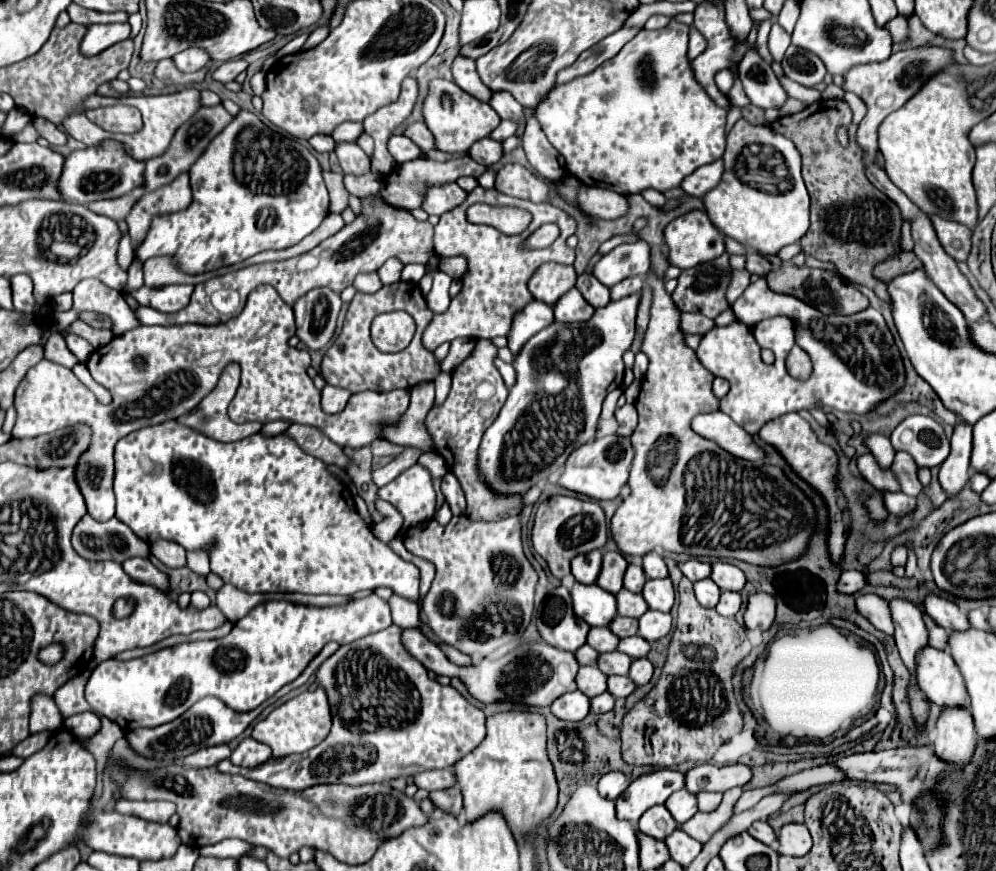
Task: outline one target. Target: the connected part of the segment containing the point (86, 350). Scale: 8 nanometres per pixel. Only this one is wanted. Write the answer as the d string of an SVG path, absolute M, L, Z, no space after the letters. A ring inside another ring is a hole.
M67 334L67 348L77 356L77 360L79 360L81 364L85 364L85 362L89 360L91 352L95 350L85 338L81 338L81 336L77 336L77 334Z

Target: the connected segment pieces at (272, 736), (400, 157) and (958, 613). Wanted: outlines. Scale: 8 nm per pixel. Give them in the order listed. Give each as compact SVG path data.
M319 686L313 692L301 692L299 696L283 702L265 720L255 724L251 736L271 746L273 756L289 756L289 754L303 754L313 746L317 746L319 742L323 742L329 734L329 726L331 726L331 710L325 688Z
M395 134L389 140L389 152L393 154L393 158L401 164L407 160L415 160L421 158L421 148L415 142L409 142L409 138L405 138L405 134Z
M933 592L925 596L925 612L945 630L967 630L969 628L967 614L951 600L937 596Z

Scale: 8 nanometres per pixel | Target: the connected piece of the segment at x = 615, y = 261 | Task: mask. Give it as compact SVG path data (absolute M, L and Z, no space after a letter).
M645 240L619 244L593 268L593 276L607 288L631 276L645 276L651 270L651 246Z

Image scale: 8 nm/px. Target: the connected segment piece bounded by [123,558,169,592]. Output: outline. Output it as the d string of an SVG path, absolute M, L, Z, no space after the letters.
M127 558L123 562L123 570L137 582L157 586L163 592L169 592L169 576L161 570L157 570L149 560L145 558Z

